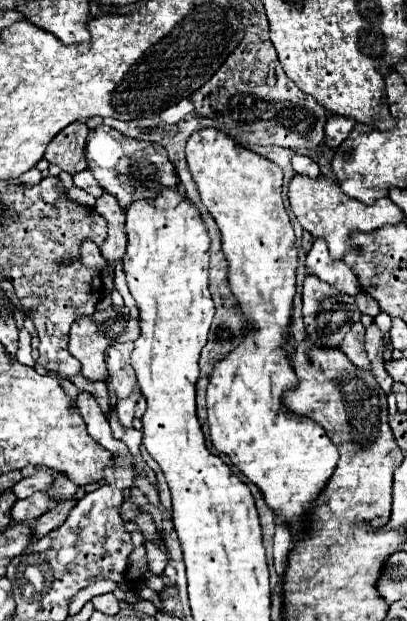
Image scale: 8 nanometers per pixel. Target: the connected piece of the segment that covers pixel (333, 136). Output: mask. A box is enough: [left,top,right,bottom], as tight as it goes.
[326,115,354,149]

